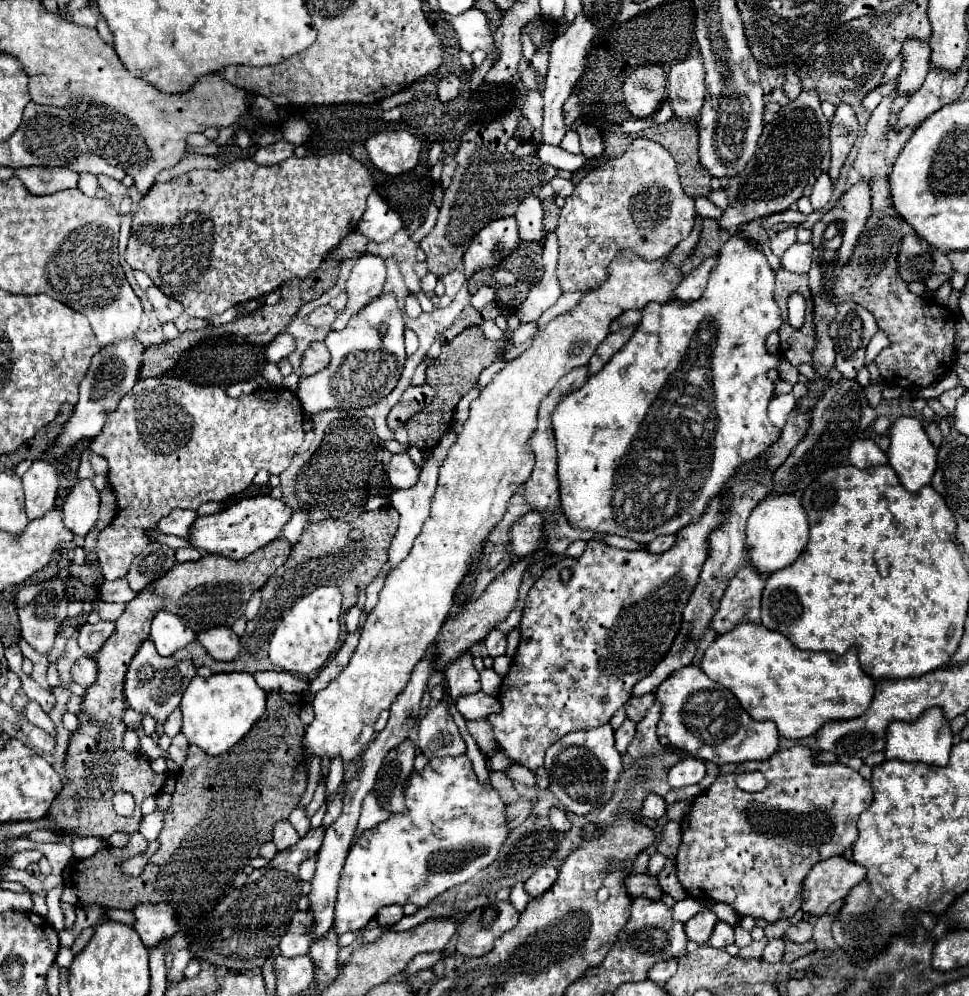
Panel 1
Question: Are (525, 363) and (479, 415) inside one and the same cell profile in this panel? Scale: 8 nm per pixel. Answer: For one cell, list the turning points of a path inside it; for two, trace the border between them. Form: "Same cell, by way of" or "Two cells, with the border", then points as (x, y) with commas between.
Same cell, by way of (508, 392)

